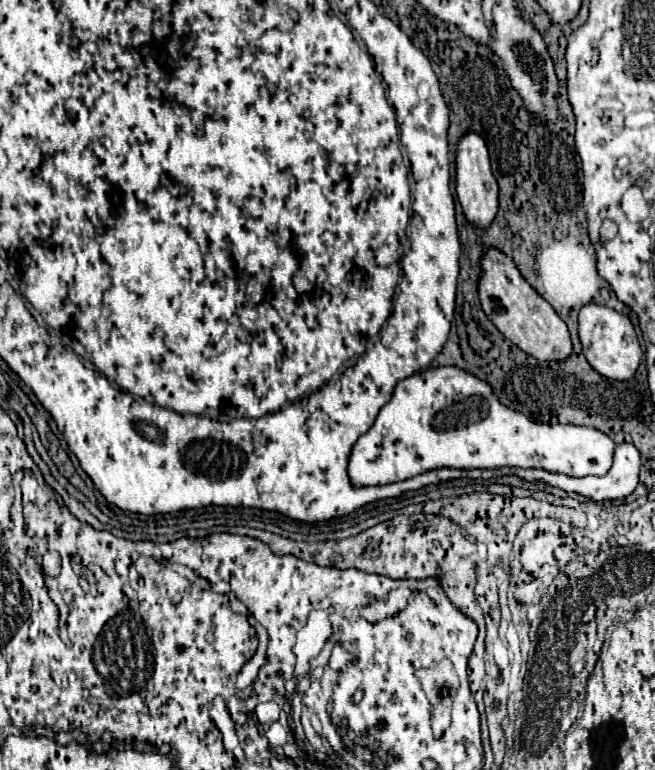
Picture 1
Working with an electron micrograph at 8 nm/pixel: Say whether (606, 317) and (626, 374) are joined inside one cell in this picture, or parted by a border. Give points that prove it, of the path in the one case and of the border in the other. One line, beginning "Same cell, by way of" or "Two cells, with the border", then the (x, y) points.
Same cell, by way of (616, 345)

